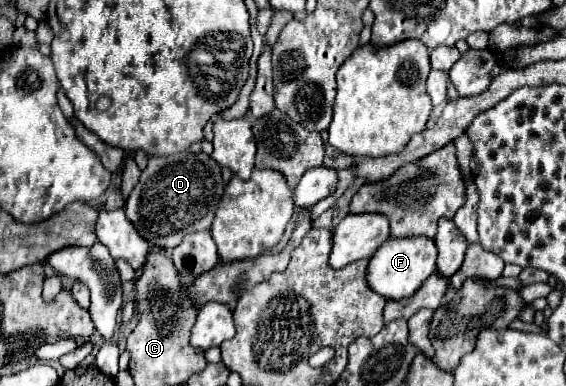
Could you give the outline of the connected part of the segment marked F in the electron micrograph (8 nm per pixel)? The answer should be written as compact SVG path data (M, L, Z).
M389 238L383 246L377 248L375 256L369 260L367 266L367 282L369 288L381 294L387 300L401 300L409 298L419 290L419 286L435 272L437 260L437 246L431 238Z

